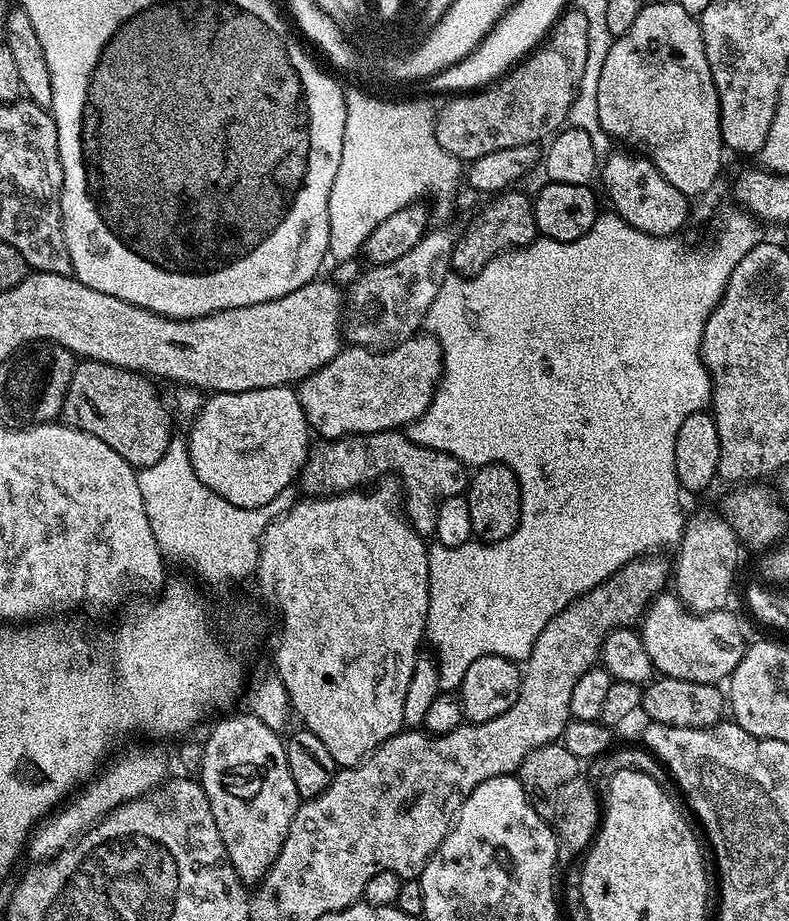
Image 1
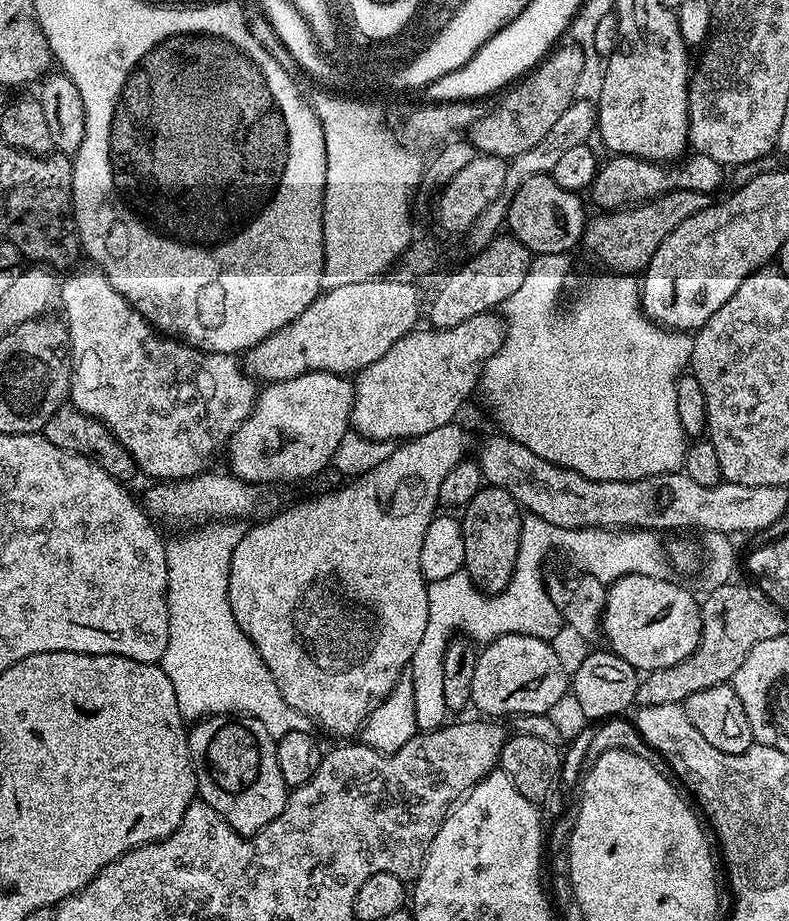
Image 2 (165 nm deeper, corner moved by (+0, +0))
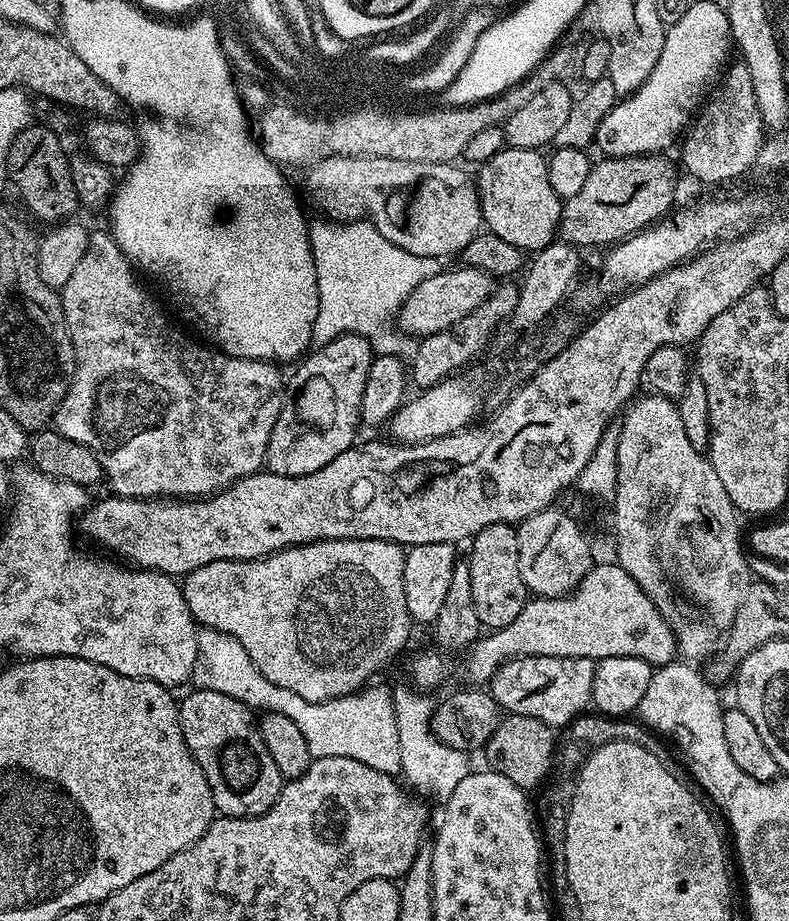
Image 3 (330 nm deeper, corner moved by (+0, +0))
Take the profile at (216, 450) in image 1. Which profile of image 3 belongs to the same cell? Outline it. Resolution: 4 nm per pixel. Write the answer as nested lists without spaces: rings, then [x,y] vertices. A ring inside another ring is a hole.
[[[351,332],[345,336],[334,338],[334,342],[319,345],[309,351],[299,361],[296,373],[290,376],[290,395],[285,399],[278,422],[270,434],[268,443],[267,471],[283,476],[305,476],[314,474],[314,470],[322,470],[338,454],[357,443],[356,427],[361,427],[360,407],[362,406],[362,390],[366,390],[366,374],[370,374],[370,366],[374,359],[372,344],[367,335]]]

